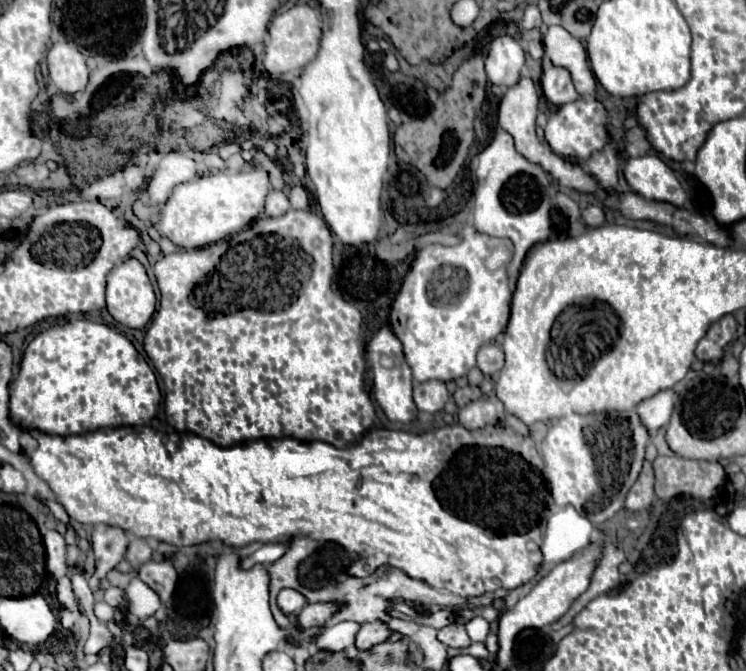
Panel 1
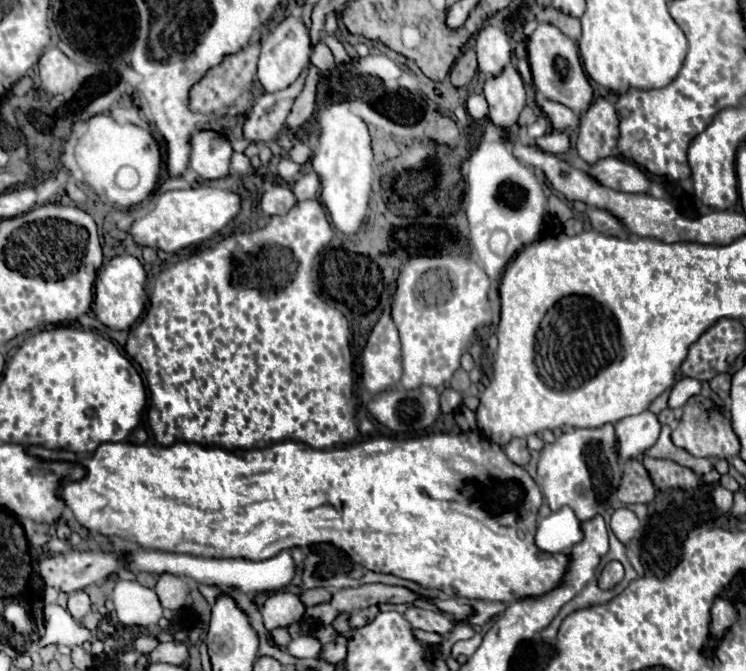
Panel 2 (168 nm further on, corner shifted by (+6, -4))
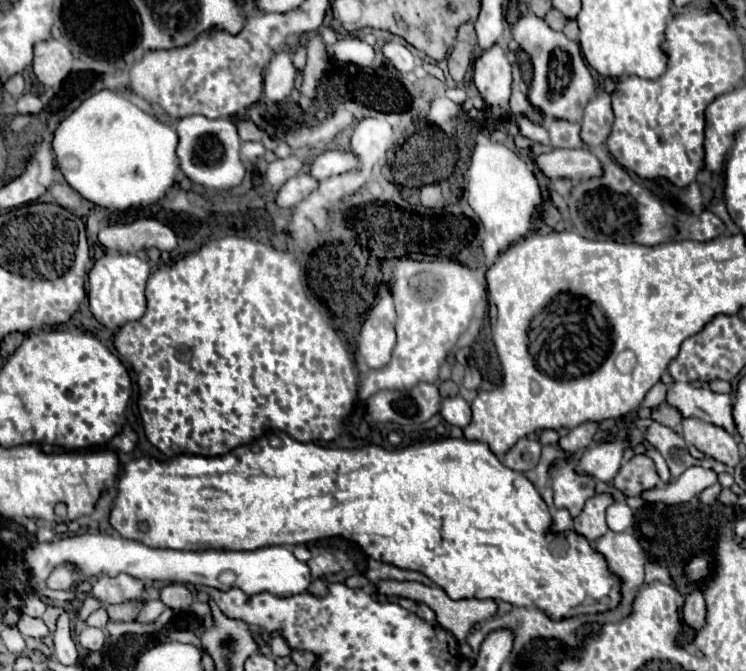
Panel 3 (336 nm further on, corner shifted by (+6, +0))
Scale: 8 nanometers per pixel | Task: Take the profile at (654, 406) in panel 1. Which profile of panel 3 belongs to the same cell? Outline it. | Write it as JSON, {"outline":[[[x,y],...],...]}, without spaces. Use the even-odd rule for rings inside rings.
{"outline":[[[616,437],[612,443],[594,445],[580,455],[576,461],[576,471],[580,471],[580,475],[592,475],[598,481],[612,481],[620,469],[624,449],[626,441],[620,437]]]}

